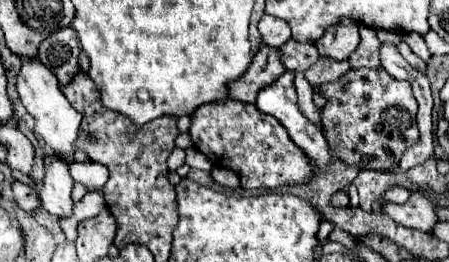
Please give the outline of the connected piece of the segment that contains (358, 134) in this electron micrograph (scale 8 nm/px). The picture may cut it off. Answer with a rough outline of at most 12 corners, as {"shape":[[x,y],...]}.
{"shape":[[348,71],[322,131],[344,163],[394,171],[418,141],[412,85]]}

